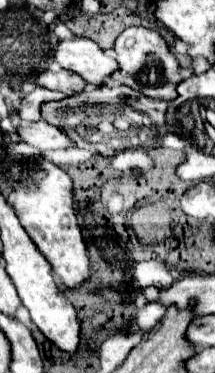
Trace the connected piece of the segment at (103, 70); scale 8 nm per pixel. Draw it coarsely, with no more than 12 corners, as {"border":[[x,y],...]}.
{"border":[[80,36],[62,40],[54,60],[94,86],[120,68]]}

